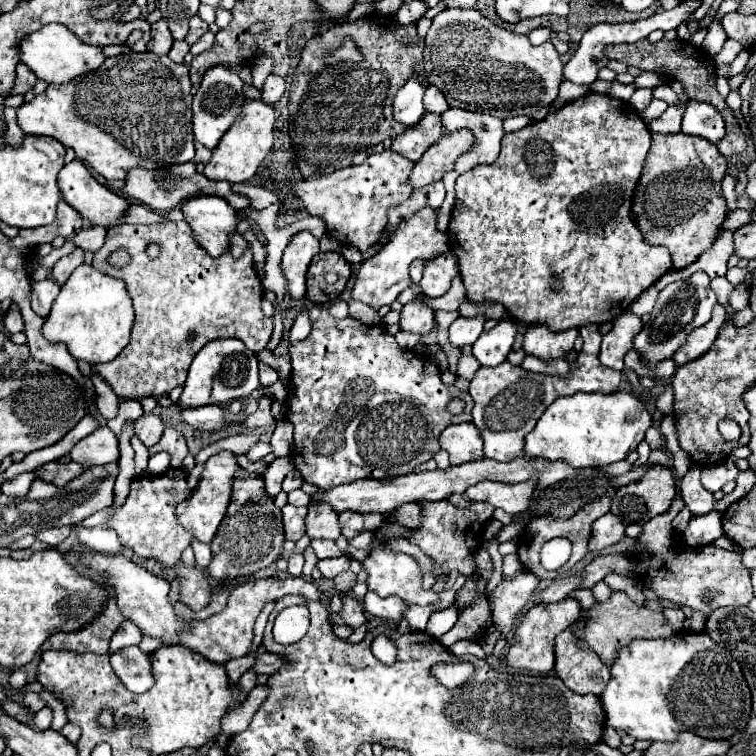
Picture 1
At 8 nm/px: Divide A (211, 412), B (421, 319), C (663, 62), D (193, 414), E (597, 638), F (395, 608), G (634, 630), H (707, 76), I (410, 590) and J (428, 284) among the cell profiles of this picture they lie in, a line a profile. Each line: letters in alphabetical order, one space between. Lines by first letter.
A D
B
C H
E G
F
I
J

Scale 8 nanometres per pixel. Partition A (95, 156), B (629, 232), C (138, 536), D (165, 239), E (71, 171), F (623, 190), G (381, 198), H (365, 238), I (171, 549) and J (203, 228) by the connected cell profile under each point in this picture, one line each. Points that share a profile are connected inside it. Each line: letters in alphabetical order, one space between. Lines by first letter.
A
B F
C I
D
E
G H
J

